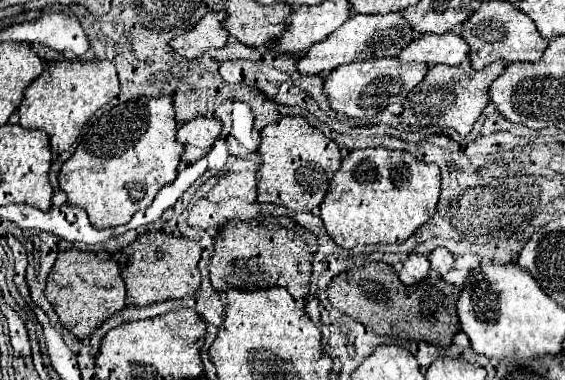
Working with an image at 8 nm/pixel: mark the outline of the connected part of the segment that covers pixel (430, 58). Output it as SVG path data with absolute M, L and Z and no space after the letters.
M448 32L448 34L422 34L414 38L400 54L400 62L420 62L428 66L446 64L446 66L458 66L468 58L468 46L460 42L460 36Z

